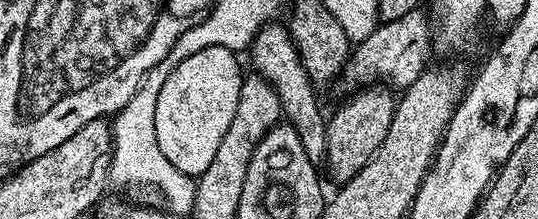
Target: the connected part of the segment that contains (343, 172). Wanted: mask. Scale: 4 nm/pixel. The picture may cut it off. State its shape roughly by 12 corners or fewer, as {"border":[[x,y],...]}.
{"border":[[370,86],[327,120],[325,164],[355,178],[383,146],[395,96]]}

